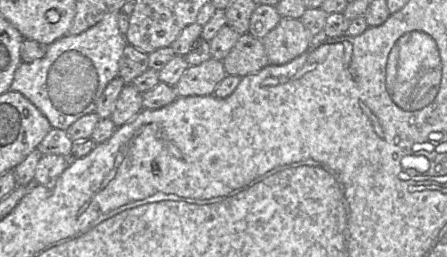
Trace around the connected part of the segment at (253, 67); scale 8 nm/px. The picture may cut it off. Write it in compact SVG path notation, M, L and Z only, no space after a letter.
M249 33L239 36L234 47L222 60L227 75L245 77L269 65L268 57L261 40Z

